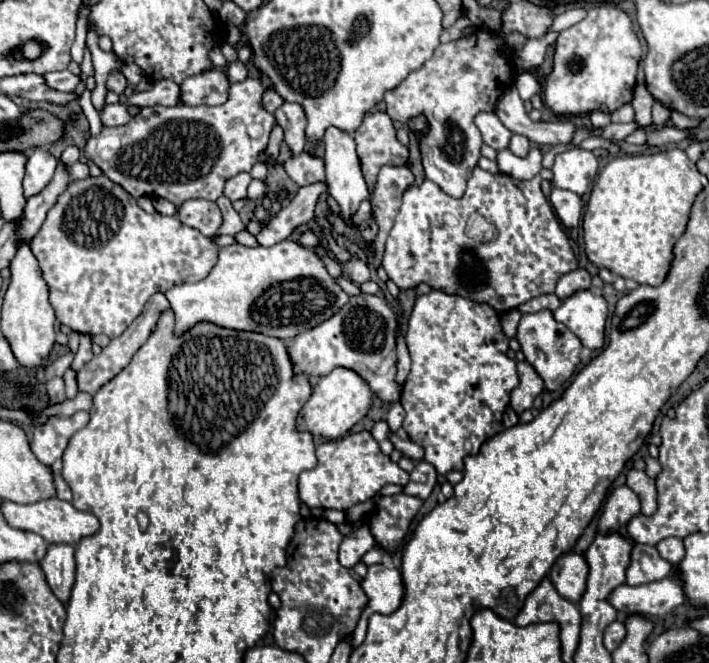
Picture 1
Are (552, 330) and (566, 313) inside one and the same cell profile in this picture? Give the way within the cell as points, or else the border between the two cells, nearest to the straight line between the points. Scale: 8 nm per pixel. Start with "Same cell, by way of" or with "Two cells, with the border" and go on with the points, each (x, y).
Two cells, with the border (553, 312), (554, 319), (566, 325), (582, 341), (585, 350)

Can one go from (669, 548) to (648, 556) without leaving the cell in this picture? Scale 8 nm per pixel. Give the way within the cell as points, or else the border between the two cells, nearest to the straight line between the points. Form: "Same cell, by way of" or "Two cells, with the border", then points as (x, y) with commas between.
Two cells, with the border (656, 546), (656, 549), (660, 552), (662, 559), (666, 559), (668, 563), (671, 563), (673, 566), (676, 567)

